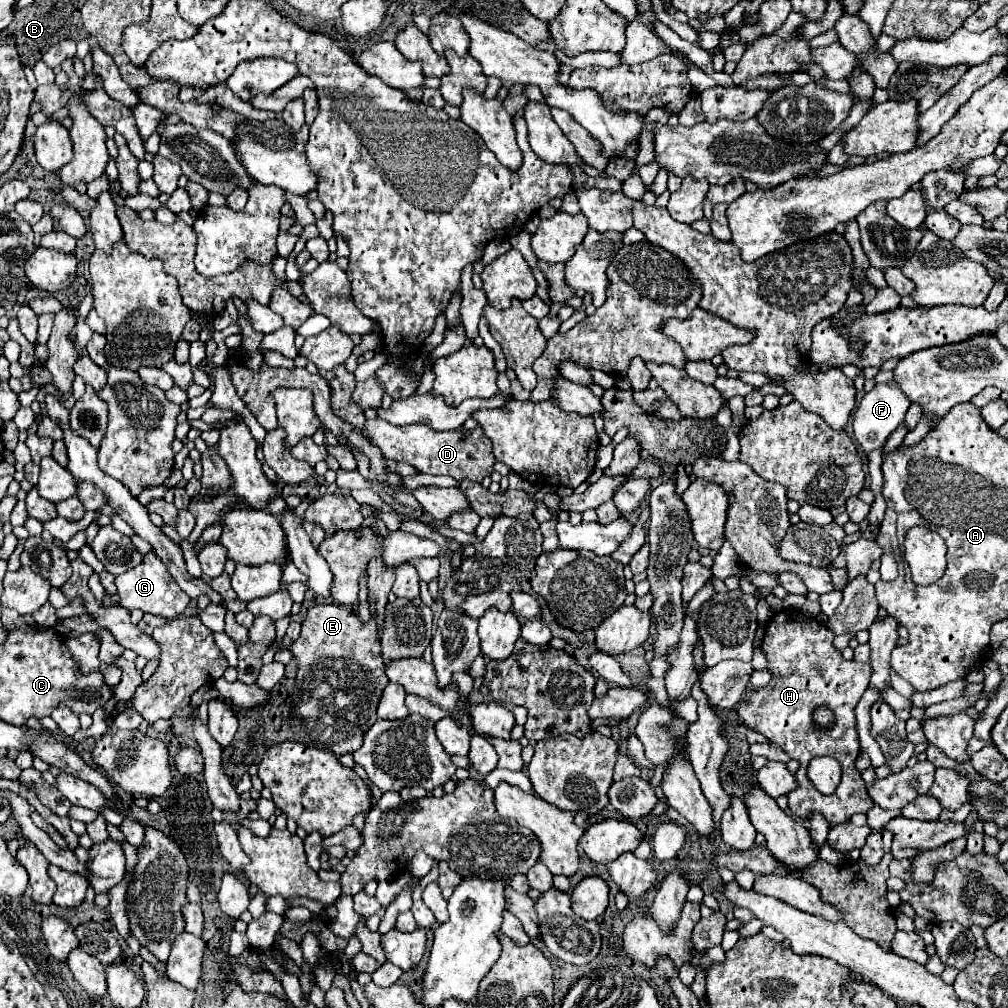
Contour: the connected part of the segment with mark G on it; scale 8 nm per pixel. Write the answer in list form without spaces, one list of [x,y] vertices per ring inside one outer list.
[[[147,553],[141,567],[133,567],[127,573],[117,575],[115,587],[117,587],[117,593],[119,593],[119,605],[121,607],[125,607],[129,611],[141,609],[143,613],[159,615],[159,617],[165,617],[165,619],[179,617],[189,603],[189,597],[185,595],[185,591],[181,591],[181,587],[175,583],[171,573],[167,571],[165,563],[155,553]]]

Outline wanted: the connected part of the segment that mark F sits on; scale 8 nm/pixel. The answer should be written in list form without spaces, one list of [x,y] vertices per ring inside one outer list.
[[[877,383],[869,393],[865,393],[865,397],[861,399],[857,411],[855,411],[855,419],[853,419],[853,435],[855,441],[861,445],[861,449],[865,453],[885,445],[887,437],[897,429],[899,423],[903,423],[905,413],[909,409],[911,401],[909,397],[899,389],[899,385],[887,385],[887,383]]]

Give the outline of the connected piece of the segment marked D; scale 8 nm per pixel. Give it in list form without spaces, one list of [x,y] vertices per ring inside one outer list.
[[[371,419],[365,423],[367,435],[373,439],[377,447],[381,447],[383,455],[393,461],[405,461],[417,467],[419,473],[429,475],[449,475],[457,481],[473,479],[483,481],[493,471],[495,459],[489,447],[489,439],[483,435],[481,427],[475,429],[457,429],[457,431],[433,431],[425,425],[405,425],[397,427],[387,423],[385,419]]]

